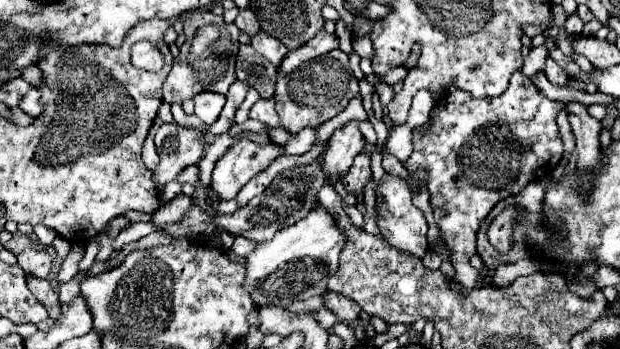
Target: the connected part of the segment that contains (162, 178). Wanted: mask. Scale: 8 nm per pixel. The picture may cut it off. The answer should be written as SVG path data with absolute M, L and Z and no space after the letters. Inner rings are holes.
M169 122L169 124L161 124L157 134L155 134L155 148L159 152L159 166L157 172L153 174L153 182L157 184L157 188L163 188L167 182L175 180L179 176L179 172L191 164L197 164L203 158L205 152L205 140L201 138L205 132L201 128L193 128L193 126L181 126L177 122Z

